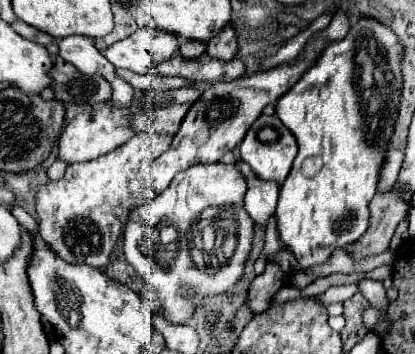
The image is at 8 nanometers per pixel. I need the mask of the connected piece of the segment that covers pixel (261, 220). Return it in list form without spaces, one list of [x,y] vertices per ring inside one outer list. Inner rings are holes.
[[[236,162],[236,166],[242,170],[246,182],[248,182],[248,192],[244,198],[244,208],[250,214],[252,222],[256,226],[266,228],[268,220],[274,216],[276,210],[276,200],[278,200],[278,184],[276,182],[260,182],[254,172],[242,162]]]

